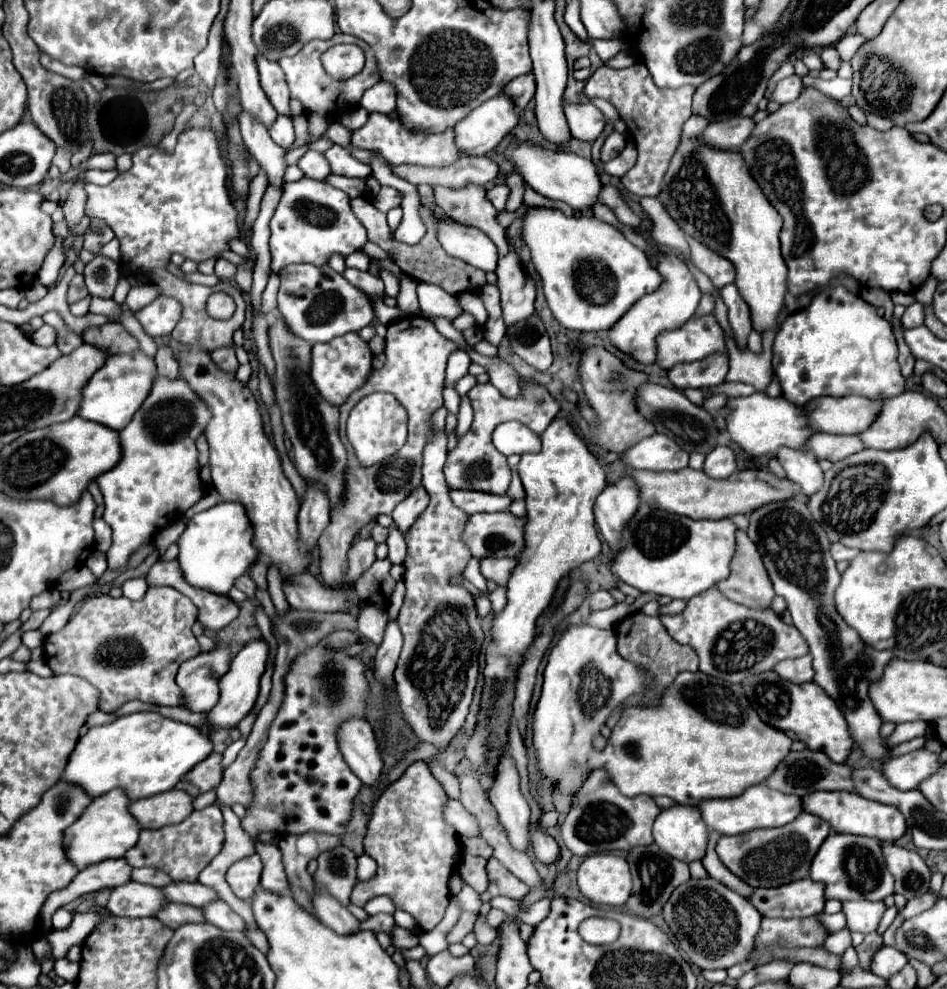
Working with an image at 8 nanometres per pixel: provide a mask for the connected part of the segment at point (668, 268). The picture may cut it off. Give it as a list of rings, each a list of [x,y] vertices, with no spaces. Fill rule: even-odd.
[[[665,255],[659,263],[657,263],[657,271],[663,277],[663,283],[659,285],[657,291],[653,291],[651,295],[643,295],[615,325],[615,329],[609,329],[609,339],[611,343],[623,351],[625,355],[631,355],[637,363],[643,365],[651,365],[655,363],[657,357],[657,335],[661,331],[673,331],[679,329],[697,309],[699,301],[701,301],[701,289],[697,287],[693,275],[689,273],[687,265],[673,257],[673,255]]]

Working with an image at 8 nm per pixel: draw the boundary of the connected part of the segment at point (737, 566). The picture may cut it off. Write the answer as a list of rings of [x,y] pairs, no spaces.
[[[737,529],[737,547],[735,557],[731,559],[731,573],[727,579],[719,581],[717,589],[727,595],[729,601],[751,609],[771,607],[775,597],[771,579],[763,567],[759,551],[755,549],[755,543],[741,529]]]

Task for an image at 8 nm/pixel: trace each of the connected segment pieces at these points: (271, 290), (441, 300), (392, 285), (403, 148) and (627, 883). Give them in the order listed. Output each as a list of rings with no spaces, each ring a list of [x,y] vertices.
[[[271,273],[269,283],[267,283],[267,289],[263,291],[263,307],[261,307],[261,311],[265,315],[267,313],[273,313],[277,309],[277,289],[279,289],[279,275]]]
[[[421,281],[417,287],[417,297],[419,297],[419,307],[425,315],[441,315],[455,319],[461,313],[457,297],[449,295],[439,285],[427,285]]]
[[[381,269],[381,271],[379,271],[379,277],[381,277],[383,283],[385,283],[385,293],[387,293],[389,297],[397,297],[397,293],[399,293],[399,281],[397,281],[397,277],[395,277],[389,269]]]
[[[371,113],[367,125],[351,135],[351,143],[355,147],[373,149],[373,151],[381,153],[393,165],[415,163],[415,165],[429,165],[429,167],[445,167],[463,157],[463,153],[459,153],[459,149],[455,147],[453,129],[447,129],[447,131],[435,133],[435,135],[421,133],[421,131],[407,131],[399,123],[399,119],[389,119],[387,115],[381,115],[381,113]]]
[[[601,853],[589,855],[577,869],[579,891],[597,905],[621,907],[631,895],[631,873],[623,857]]]

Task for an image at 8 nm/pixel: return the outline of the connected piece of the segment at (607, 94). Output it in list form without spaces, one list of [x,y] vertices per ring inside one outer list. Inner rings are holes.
[[[635,63],[625,69],[611,69],[607,65],[599,67],[587,79],[585,93],[589,99],[599,97],[613,103],[629,127],[629,137],[639,151],[639,159],[637,165],[621,177],[625,189],[639,197],[657,197],[661,193],[663,173],[667,173],[667,165],[681,141],[681,127],[691,117],[691,97],[695,87],[683,85],[679,89],[659,89],[647,67],[643,63]]]

